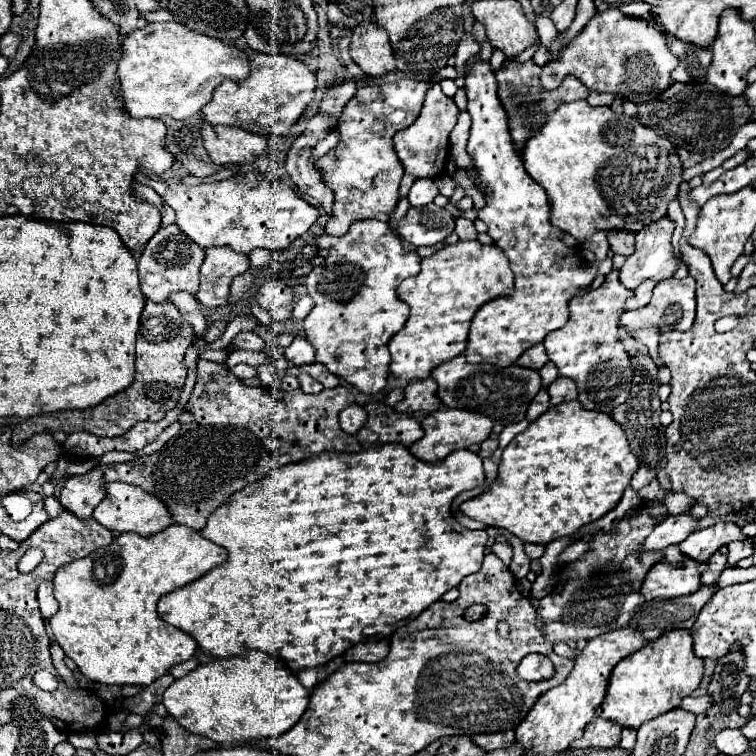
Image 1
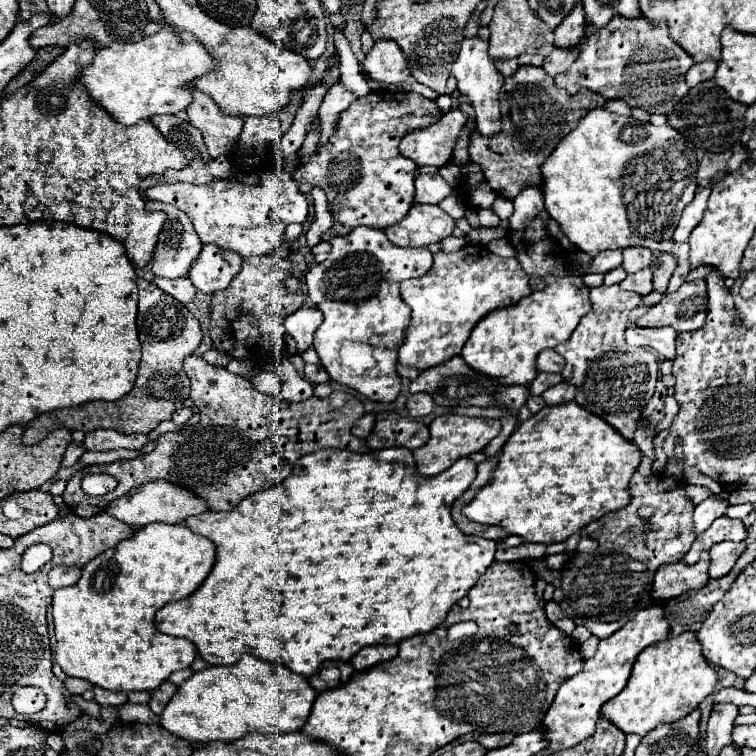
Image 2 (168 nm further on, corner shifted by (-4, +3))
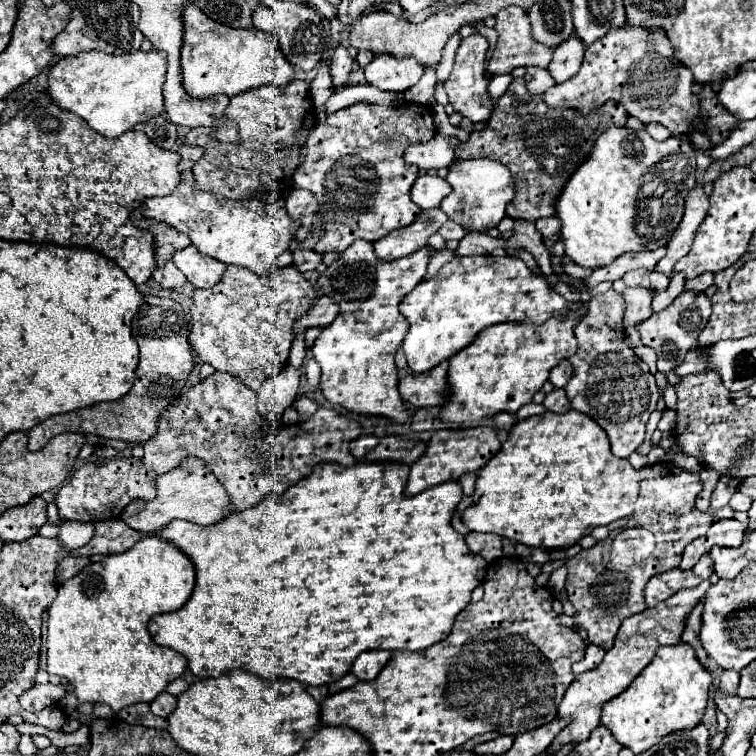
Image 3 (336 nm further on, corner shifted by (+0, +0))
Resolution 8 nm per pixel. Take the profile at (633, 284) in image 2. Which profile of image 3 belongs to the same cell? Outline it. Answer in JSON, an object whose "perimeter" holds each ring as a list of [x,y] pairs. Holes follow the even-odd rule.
{"perimeter":[[[627,287],[623,291],[623,299],[627,303],[627,309],[625,309],[625,325],[627,327],[631,327],[635,323],[641,323],[647,317],[651,317],[651,299],[653,299],[653,293],[649,289]]]}

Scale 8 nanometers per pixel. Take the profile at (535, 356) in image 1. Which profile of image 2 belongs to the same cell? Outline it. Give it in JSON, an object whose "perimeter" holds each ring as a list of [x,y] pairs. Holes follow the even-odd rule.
{"perimeter":[[[555,350],[541,352],[541,358],[537,358],[537,370],[539,372],[553,372],[559,374],[565,366],[565,358],[559,356]]]}

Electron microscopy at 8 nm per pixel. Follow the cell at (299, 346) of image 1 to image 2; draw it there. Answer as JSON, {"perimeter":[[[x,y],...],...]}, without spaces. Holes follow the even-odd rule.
{"perimeter":[[[303,306],[301,310],[293,312],[289,318],[285,318],[285,326],[287,332],[295,338],[297,348],[303,352],[311,346],[313,342],[313,334],[317,330],[317,326],[323,322],[323,314],[317,308],[309,308]]]}

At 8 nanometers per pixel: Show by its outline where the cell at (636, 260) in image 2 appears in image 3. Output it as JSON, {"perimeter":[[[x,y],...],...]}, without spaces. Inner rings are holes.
{"perimeter":[[[647,269],[629,271],[629,273],[625,273],[623,281],[625,281],[627,285],[641,285],[641,287],[647,287],[647,289],[651,289],[651,283],[649,283],[649,271],[647,271]]]}

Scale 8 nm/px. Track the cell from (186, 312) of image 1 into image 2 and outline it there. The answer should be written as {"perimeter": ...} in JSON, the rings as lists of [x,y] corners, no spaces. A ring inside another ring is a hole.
{"perimeter":[[[157,276],[153,282],[155,282],[163,292],[167,292],[169,296],[177,298],[177,300],[183,302],[183,304],[191,302],[191,300],[195,298],[195,292],[197,292],[197,288],[193,286],[193,282],[191,282],[187,276],[183,276],[183,278],[171,278],[171,280]]]}

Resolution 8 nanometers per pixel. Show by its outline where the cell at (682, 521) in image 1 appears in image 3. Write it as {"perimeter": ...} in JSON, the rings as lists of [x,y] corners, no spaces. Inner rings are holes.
{"perimeter":[[[723,475],[721,479],[719,479],[719,483],[717,483],[717,487],[713,489],[713,495],[711,495],[711,509],[709,509],[709,513],[713,515],[717,509],[721,509],[721,507],[725,507],[727,503],[729,503],[729,499],[733,497],[733,493],[735,493],[735,479],[731,477],[731,475]]]}

